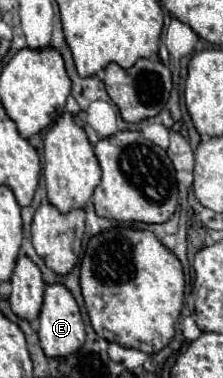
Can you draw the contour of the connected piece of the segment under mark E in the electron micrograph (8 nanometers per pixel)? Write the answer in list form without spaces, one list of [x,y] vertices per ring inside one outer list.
[[[62,283],[46,285],[44,303],[42,303],[38,319],[40,319],[40,329],[38,329],[40,345],[48,357],[66,357],[82,347],[86,333],[84,333],[80,307],[78,307],[74,295],[70,293],[70,289],[66,289]]]

